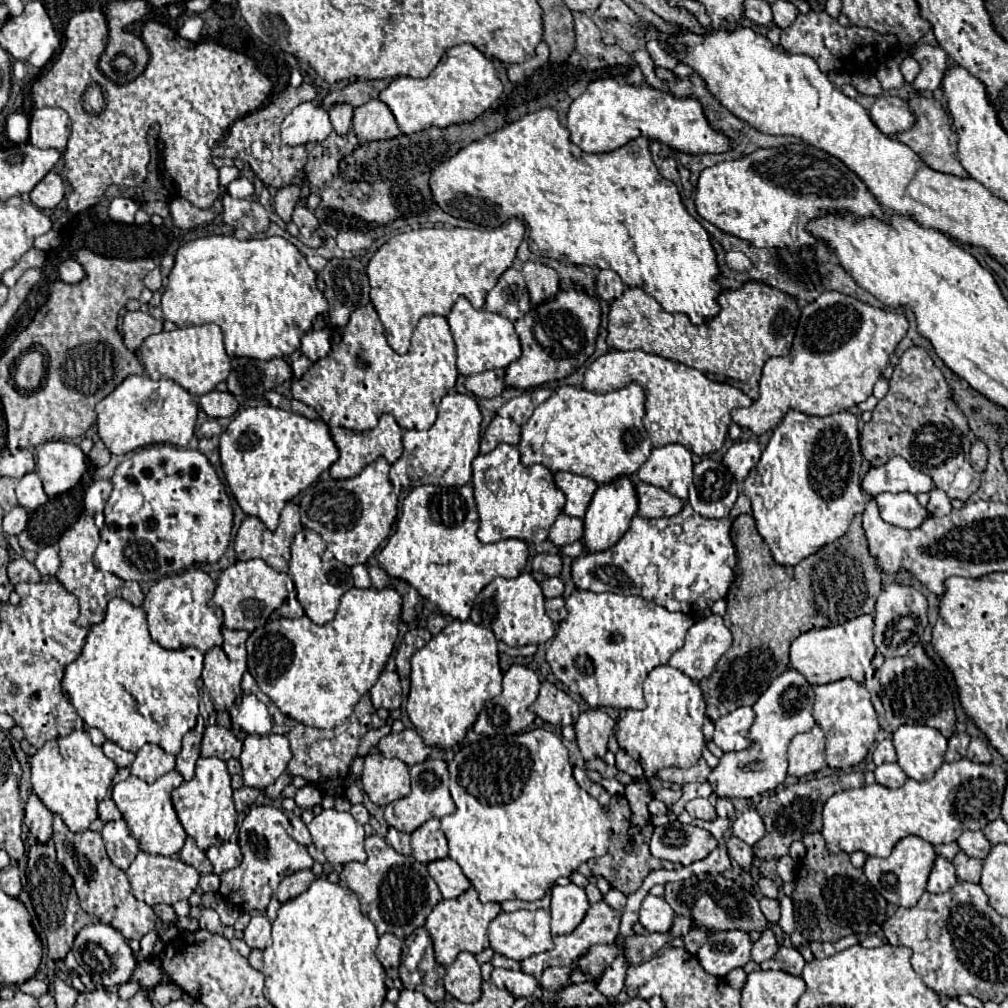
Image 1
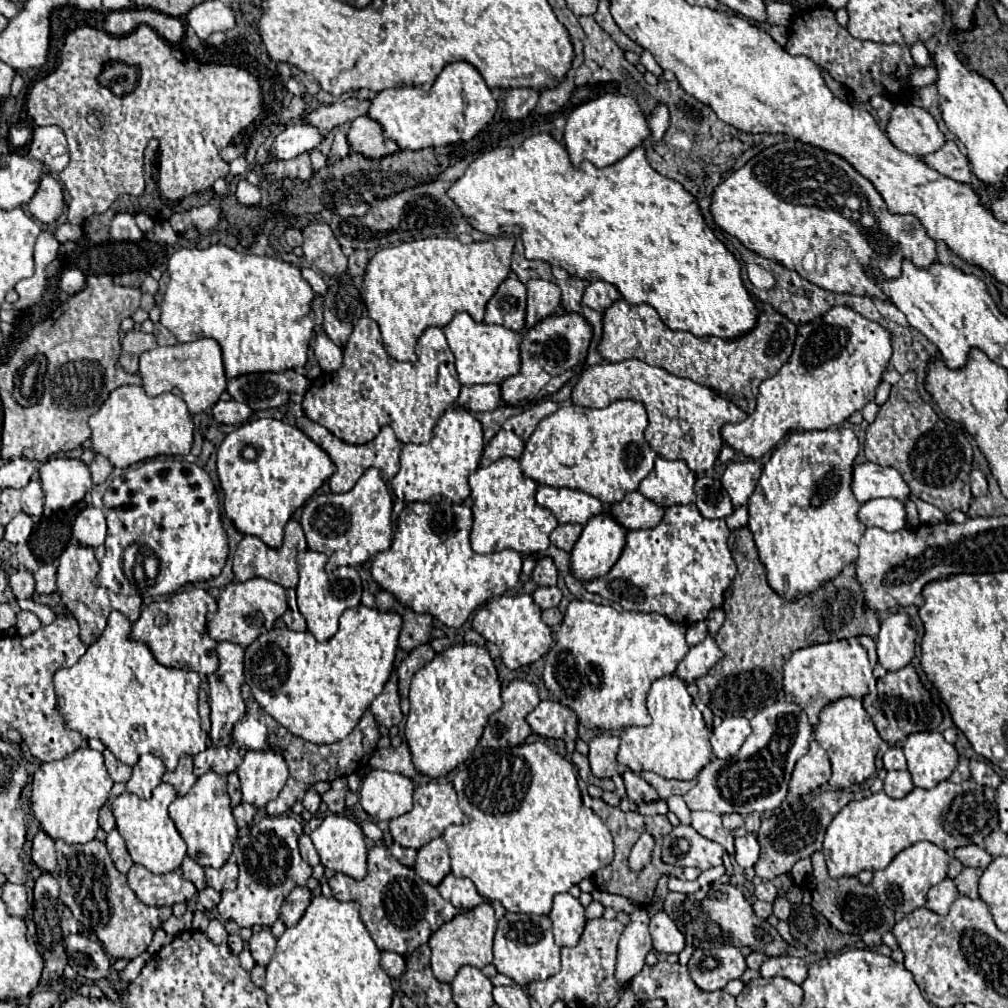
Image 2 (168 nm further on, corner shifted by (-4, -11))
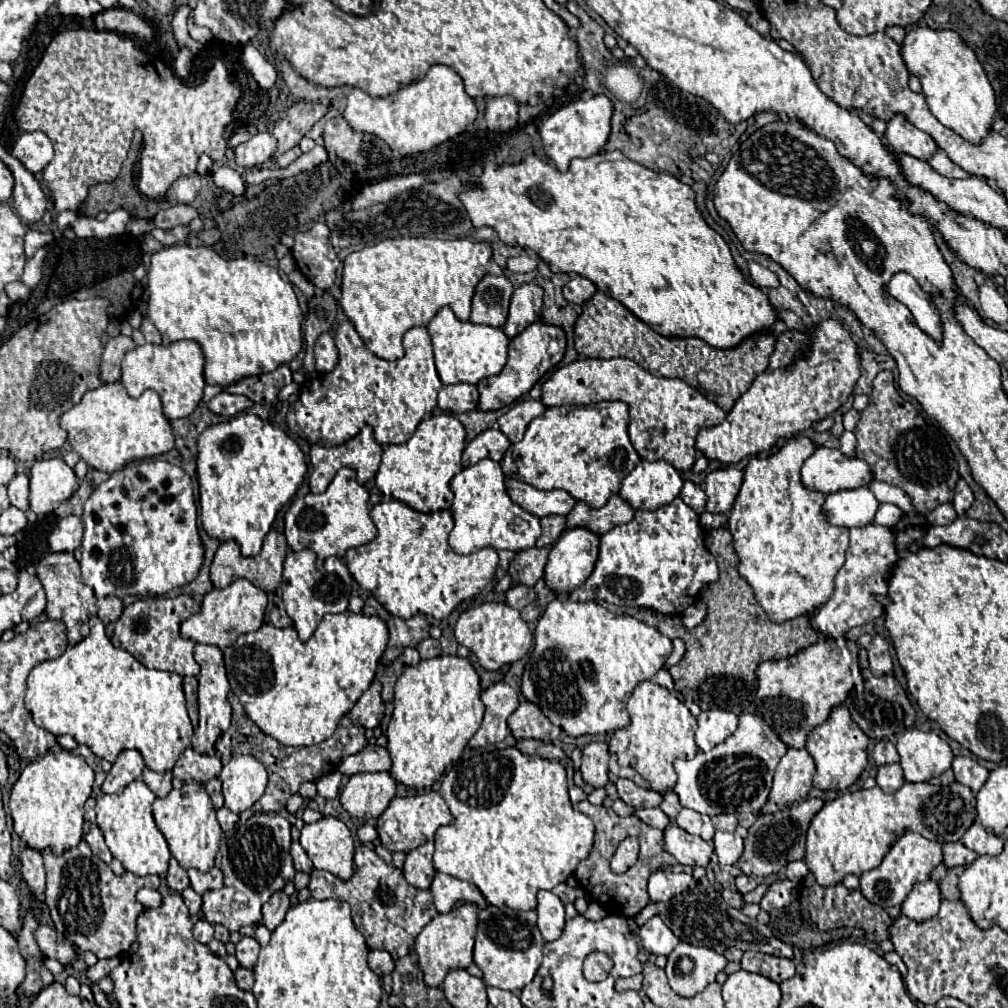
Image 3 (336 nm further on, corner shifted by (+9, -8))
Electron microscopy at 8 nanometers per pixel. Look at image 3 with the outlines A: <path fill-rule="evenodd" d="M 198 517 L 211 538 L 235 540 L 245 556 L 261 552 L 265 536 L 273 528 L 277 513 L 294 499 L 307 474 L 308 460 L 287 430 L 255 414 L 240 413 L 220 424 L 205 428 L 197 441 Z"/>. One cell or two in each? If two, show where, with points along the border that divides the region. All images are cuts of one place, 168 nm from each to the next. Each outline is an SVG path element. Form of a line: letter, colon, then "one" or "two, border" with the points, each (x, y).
A: one

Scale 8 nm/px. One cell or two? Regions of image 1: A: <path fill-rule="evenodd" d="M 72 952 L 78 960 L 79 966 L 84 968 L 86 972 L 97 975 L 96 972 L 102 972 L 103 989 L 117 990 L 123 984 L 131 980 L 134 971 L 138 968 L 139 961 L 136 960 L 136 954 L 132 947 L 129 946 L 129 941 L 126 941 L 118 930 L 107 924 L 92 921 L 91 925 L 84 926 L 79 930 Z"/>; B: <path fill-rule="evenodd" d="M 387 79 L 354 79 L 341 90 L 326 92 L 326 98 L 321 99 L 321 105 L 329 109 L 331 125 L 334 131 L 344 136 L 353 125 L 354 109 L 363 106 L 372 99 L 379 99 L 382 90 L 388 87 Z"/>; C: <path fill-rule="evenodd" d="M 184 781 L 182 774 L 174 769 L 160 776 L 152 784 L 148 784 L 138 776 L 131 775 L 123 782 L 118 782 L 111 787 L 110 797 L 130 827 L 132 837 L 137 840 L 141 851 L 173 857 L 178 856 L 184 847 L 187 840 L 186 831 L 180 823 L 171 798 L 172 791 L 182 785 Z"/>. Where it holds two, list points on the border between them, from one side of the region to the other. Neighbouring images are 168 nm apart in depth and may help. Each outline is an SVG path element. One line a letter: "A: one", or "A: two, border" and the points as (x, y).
A: one
B: two, border (354, 108), (349, 103), (342, 102), (334, 103), (329, 109)
C: one

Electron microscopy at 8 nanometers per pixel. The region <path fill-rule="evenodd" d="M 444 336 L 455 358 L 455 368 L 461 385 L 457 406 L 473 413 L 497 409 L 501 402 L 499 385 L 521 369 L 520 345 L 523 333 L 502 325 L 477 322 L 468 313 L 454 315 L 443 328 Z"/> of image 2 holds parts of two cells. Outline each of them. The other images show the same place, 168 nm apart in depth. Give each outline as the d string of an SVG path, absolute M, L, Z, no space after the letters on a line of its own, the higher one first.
M465 312L456 313L443 331L455 358L455 368L461 386L500 385L508 377L519 373L523 333L506 329L502 325L474 321L472 316Z
M497 384L461 386L457 406L473 413L494 411L501 405L501 391Z

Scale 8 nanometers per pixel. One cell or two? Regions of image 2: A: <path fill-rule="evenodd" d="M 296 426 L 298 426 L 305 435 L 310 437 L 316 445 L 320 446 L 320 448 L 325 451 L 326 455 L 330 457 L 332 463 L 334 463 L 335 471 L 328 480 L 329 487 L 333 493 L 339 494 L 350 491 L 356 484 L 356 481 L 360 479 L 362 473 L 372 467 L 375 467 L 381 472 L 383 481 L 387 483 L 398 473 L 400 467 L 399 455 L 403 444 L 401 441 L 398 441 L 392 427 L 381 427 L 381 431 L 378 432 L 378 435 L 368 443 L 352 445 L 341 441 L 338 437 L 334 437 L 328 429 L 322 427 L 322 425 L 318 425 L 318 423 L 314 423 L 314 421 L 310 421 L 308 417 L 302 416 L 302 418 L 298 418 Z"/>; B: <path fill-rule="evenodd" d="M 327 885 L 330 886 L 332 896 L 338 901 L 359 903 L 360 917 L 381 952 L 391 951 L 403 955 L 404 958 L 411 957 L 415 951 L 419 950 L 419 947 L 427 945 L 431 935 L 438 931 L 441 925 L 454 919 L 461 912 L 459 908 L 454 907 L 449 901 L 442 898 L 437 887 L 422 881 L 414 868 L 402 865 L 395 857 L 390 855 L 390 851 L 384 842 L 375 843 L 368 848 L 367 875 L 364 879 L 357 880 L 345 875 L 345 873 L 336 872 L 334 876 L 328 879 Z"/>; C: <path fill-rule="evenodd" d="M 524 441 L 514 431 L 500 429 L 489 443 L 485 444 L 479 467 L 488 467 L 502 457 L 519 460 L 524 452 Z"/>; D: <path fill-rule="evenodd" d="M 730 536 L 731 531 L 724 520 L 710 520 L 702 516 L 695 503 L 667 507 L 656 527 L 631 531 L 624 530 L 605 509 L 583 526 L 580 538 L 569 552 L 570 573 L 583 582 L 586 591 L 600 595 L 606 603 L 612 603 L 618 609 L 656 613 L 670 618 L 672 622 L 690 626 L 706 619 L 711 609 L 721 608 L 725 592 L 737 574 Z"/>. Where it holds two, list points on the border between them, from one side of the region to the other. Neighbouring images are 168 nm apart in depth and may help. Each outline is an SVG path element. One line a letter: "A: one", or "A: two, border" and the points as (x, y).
A: one
B: one
C: one
D: two, border (627, 531), (625, 533), (625, 543), (619, 557), (609, 571), (602, 576), (583, 582)

